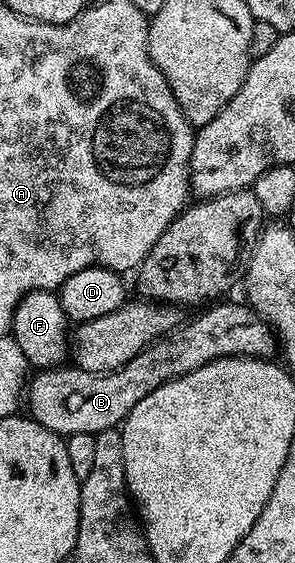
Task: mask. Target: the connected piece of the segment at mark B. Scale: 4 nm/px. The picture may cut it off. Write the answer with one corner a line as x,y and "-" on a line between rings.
227,302
212,303
200,311
204,311
200,316
195,316
192,320
184,319
178,328
174,328
159,340
148,344
145,350
138,352
116,372
86,372
74,366
44,368
36,371
25,385
25,408
26,404
28,408
26,411
38,424
58,432
64,438
73,435
74,432
94,434
101,430
119,428
133,410
133,406
137,406
137,402
141,402
141,398
145,398
145,394
153,394
153,390
157,390
157,386
189,374
209,362
230,356
274,357
274,352
275,355
277,352
277,337
271,331
271,325
266,324
246,303
223,303

